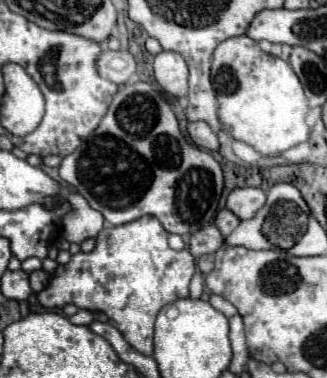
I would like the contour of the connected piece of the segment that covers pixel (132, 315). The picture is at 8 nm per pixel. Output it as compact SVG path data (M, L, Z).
M145 215L137 221L107 227L97 235L97 245L91 253L77 253L67 265L59 265L57 273L47 289L37 297L43 307L61 309L67 303L79 309L101 311L109 317L109 323L119 329L129 345L143 353L153 355L153 325L157 313L177 299L189 297L189 281L199 271L197 257L189 253L191 235L179 235L185 243L183 249L171 249L167 243L167 231L163 225Z

